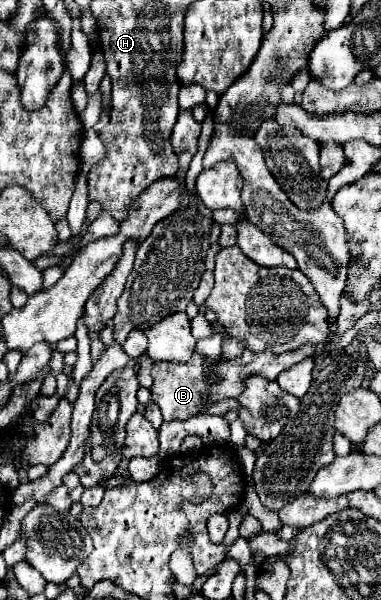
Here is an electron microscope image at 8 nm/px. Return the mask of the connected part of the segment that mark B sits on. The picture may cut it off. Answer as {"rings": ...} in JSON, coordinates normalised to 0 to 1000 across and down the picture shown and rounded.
{"rings":[[[790,578],[774,585],[753,585],[738,592],[722,592],[711,585],[685,585],[685,588],[664,588],[664,585],[638,585],[633,595],[617,598],[591,598],[580,595],[580,602],[570,602],[554,612],[554,622],[538,622],[538,602],[543,595],[528,592],[507,592],[491,605],[407,605],[402,608],[402,668],[417,675],[428,698],[433,702],[491,702],[512,692],[538,688],[538,682],[570,668],[585,668],[591,662],[627,662],[638,655],[638,638],[659,628],[659,625],[680,625],[696,632],[722,632],[738,618],[759,615],[764,608],[795,602],[801,595],[822,592],[822,578]]]}

